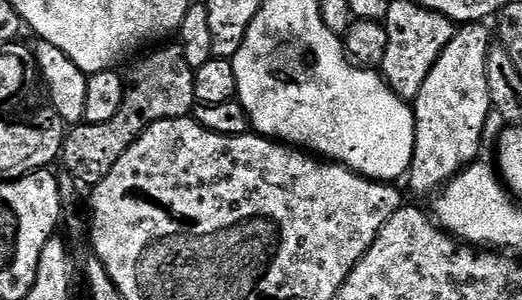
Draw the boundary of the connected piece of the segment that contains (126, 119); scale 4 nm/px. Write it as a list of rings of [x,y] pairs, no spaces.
[[[160,46],[152,50],[157,52],[149,51],[144,54],[149,56],[141,55],[135,61],[137,64],[129,72],[123,73],[122,106],[118,106],[118,114],[114,114],[110,122],[101,124],[81,122],[65,131],[64,142],[60,145],[59,159],[62,164],[64,160],[63,171],[81,185],[100,184],[102,178],[106,178],[106,174],[114,170],[118,158],[122,158],[122,154],[126,154],[128,147],[154,122],[193,115],[197,105],[194,88],[195,71],[190,66],[190,62],[186,62],[186,54],[182,54],[180,47],[164,47],[168,46]]]

